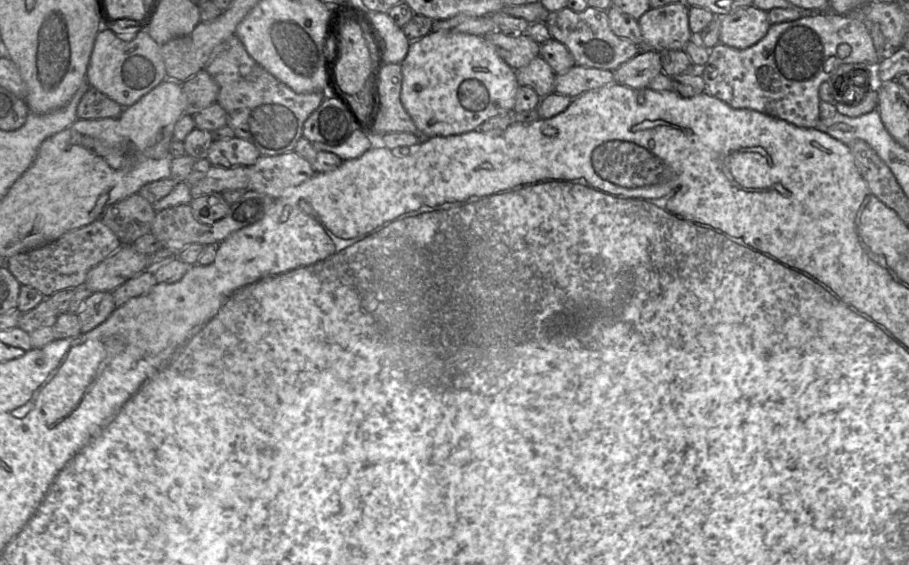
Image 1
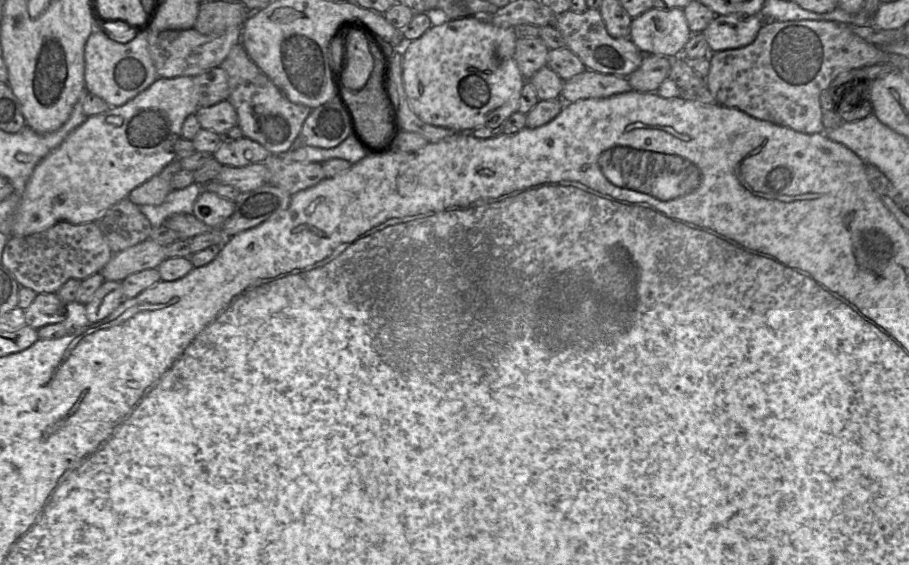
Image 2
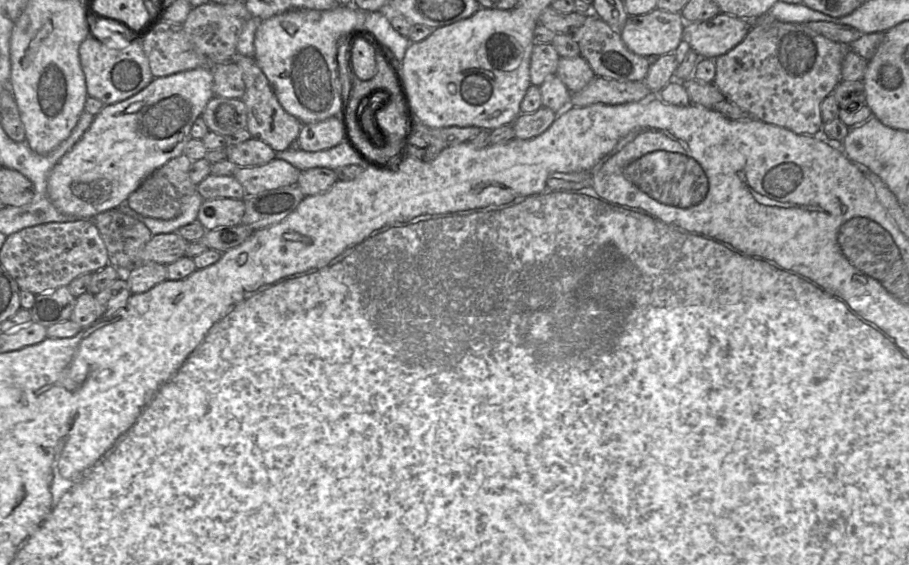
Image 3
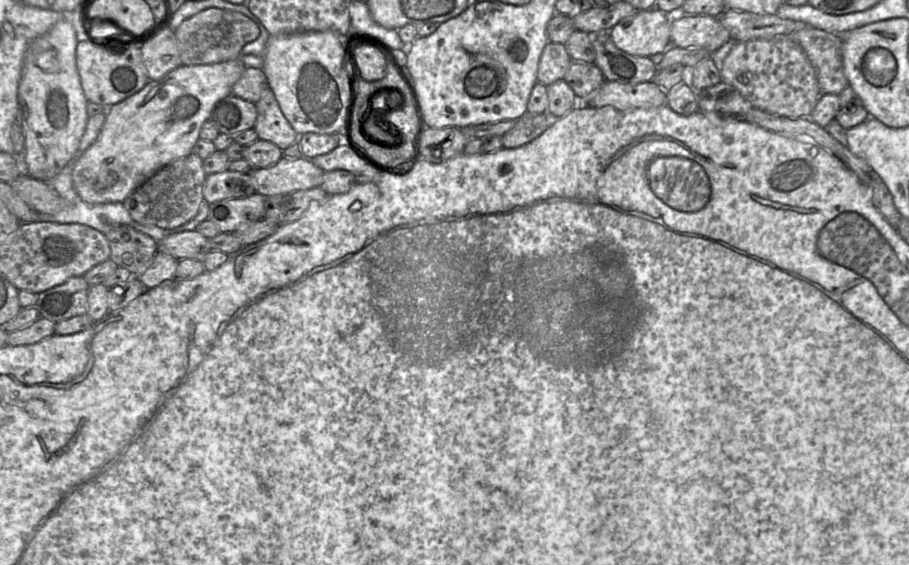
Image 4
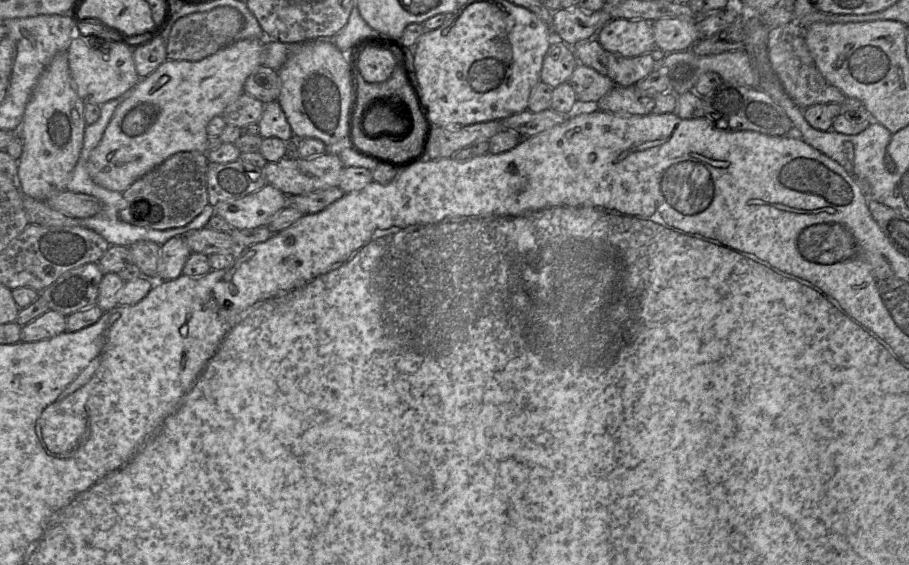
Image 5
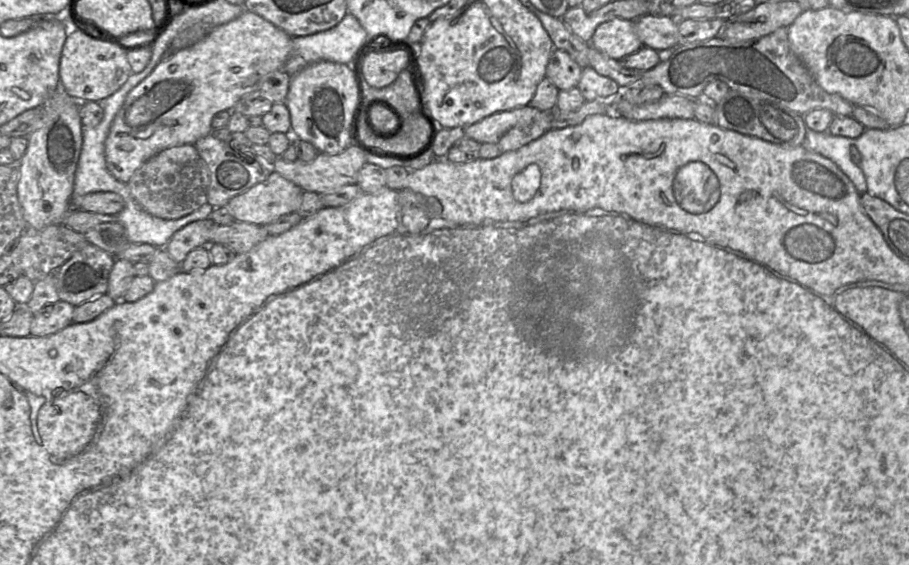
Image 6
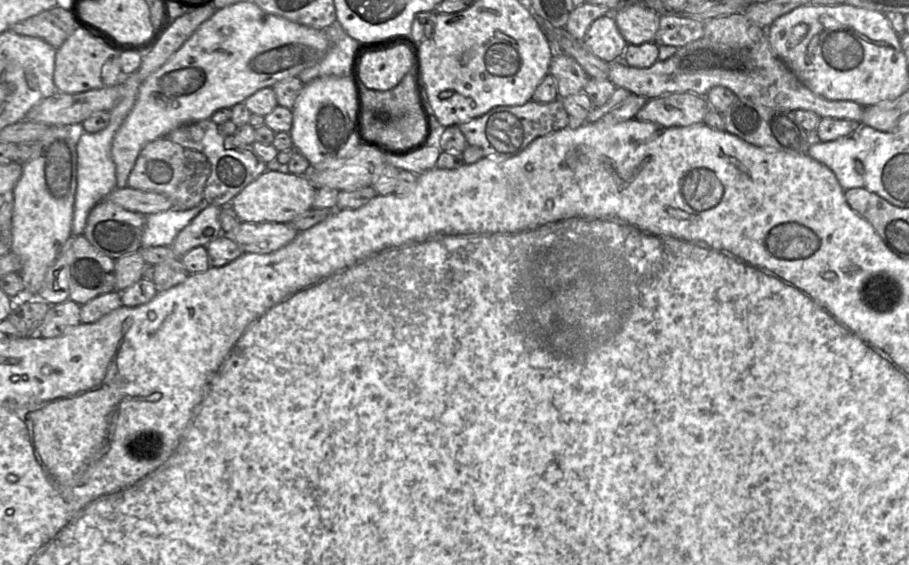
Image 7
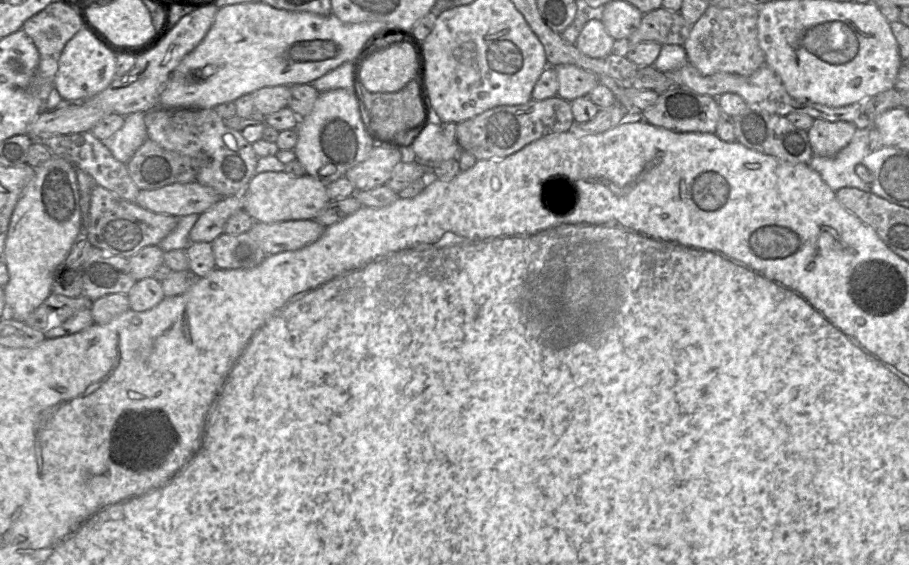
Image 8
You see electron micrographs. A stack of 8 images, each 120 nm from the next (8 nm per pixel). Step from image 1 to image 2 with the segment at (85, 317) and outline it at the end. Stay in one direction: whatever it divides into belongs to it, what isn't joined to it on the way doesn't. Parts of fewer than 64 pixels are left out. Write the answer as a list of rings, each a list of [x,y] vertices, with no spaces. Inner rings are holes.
[[[104,281],[91,300],[85,304],[90,324],[99,322],[114,312],[124,300],[122,283]]]

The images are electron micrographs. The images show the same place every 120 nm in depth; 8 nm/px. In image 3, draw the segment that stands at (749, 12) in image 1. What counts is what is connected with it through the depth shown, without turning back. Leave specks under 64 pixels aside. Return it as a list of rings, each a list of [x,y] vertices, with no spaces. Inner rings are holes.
[[[725,13],[683,28],[683,43],[700,58],[716,59],[739,44],[751,29],[752,20]]]

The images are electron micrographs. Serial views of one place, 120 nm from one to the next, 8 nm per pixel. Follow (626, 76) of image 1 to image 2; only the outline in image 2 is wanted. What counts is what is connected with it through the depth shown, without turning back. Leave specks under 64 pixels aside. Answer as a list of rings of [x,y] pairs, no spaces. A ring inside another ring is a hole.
[[[647,55],[638,69],[627,76],[631,89],[637,92],[654,93],[669,76],[671,58]]]

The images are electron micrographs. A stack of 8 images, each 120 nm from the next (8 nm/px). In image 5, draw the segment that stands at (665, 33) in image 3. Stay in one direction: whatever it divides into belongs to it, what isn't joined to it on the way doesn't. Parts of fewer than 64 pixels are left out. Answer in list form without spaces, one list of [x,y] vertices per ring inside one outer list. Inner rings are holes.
[[[612,19],[596,39],[604,50],[624,57],[651,53],[656,48],[653,22],[649,20]]]

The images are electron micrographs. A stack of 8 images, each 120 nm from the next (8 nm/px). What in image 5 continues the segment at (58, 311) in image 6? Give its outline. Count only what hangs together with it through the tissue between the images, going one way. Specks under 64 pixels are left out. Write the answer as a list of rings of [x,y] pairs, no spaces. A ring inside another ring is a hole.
[[[49,310],[37,319],[22,326],[21,341],[37,342],[53,338],[66,331],[67,316]]]

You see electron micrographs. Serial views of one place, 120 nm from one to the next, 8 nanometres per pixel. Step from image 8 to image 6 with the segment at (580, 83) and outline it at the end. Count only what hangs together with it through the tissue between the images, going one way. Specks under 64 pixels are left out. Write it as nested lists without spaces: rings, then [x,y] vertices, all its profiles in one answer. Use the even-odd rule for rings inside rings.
[[[554,49],[547,64],[546,77],[559,90],[569,90],[578,86],[582,69],[569,53]]]

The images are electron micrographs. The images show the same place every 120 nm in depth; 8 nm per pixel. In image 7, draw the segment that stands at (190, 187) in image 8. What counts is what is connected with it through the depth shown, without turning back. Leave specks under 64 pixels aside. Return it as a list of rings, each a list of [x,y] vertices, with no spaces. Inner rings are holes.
[[[129,187],[117,188],[106,198],[126,210],[146,216],[172,209],[172,203],[166,196]]]

